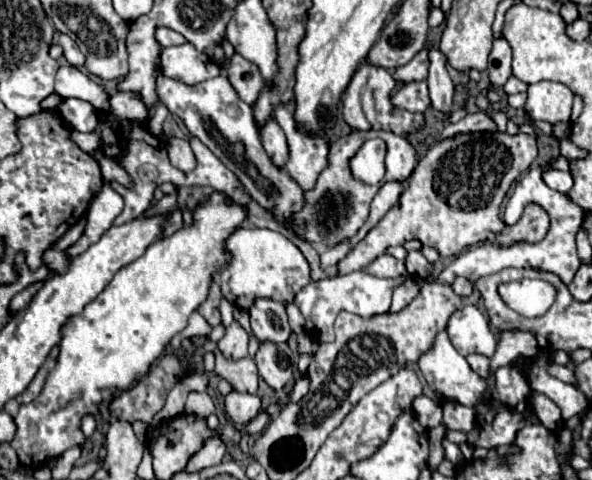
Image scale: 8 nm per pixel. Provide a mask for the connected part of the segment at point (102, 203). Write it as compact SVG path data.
M106 183L102 187L102 191L90 203L88 217L86 217L88 223L84 227L84 233L80 235L80 239L74 245L70 245L66 249L66 255L68 257L76 257L76 255L84 253L92 243L96 243L102 237L102 233L106 233L112 227L114 219L122 211L122 207L124 207L122 197L118 193L114 193L110 189L110 185Z

